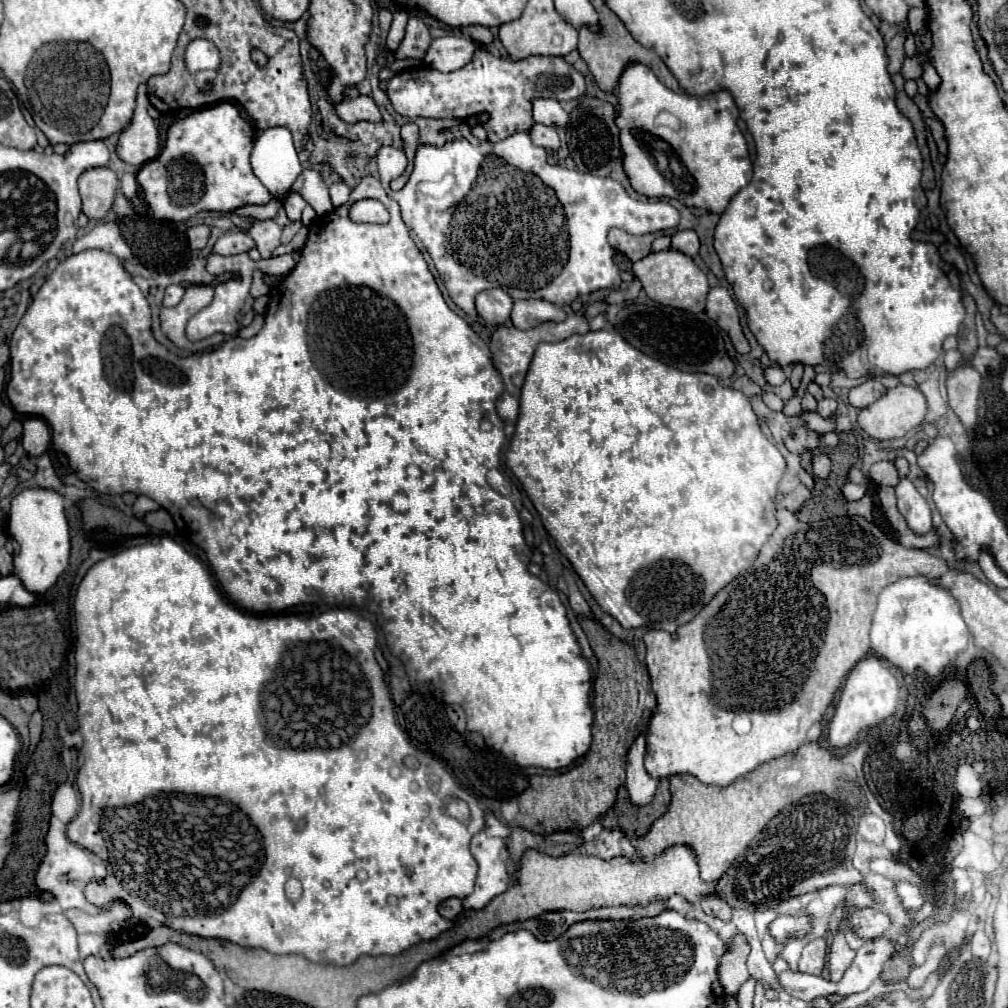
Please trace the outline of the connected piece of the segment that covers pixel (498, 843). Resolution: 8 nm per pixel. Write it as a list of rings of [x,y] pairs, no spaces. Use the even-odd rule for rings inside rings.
[[[485,832],[473,836],[471,854],[479,866],[479,874],[473,894],[463,900],[463,908],[481,910],[493,900],[493,896],[499,896],[509,886],[511,874],[507,874],[507,864],[499,858],[501,850],[505,850],[501,838],[487,836]]]

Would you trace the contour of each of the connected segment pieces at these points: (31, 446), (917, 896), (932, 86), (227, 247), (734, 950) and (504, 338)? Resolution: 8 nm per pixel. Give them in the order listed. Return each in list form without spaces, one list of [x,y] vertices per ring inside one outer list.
[[[27,418],[23,422],[23,436],[21,436],[21,444],[23,450],[27,452],[27,456],[35,458],[47,452],[51,444],[51,432],[49,426],[41,420],[41,418]]]
[[[899,882],[895,884],[895,890],[901,898],[901,904],[915,910],[919,908],[923,902],[925,902],[925,896],[923,896],[923,890],[919,886],[913,886],[913,884],[907,884],[907,882]]]
[[[923,64],[923,80],[925,80],[925,84],[929,86],[929,90],[937,90],[939,88],[939,84],[941,84],[941,78],[939,78],[939,74],[937,74],[937,70],[931,66],[931,64]]]
[[[227,232],[215,242],[213,252],[223,254],[223,256],[233,256],[233,254],[249,252],[255,246],[257,246],[255,240],[251,236],[247,236],[245,232]]]
[[[735,934],[731,944],[727,944],[727,952],[721,956],[717,968],[725,996],[737,996],[739,986],[750,977],[749,970],[745,966],[749,950],[751,948],[743,934]]]
[[[571,312],[563,322],[545,322],[545,324],[539,324],[537,328],[531,328],[531,330],[519,330],[515,326],[499,326],[493,332],[491,344],[489,344],[489,350],[491,350],[491,356],[493,356],[493,366],[499,370],[501,378],[503,378],[503,384],[505,384],[505,394],[501,394],[495,402],[499,416],[507,422],[517,420],[521,386],[523,386],[523,380],[525,380],[527,370],[529,370],[529,364],[531,364],[531,358],[533,358],[533,352],[535,352],[537,344],[541,344],[541,342],[561,342],[561,340],[565,340],[573,334],[587,334],[587,332],[589,332],[587,320],[583,318],[583,314],[575,314],[575,312]]]

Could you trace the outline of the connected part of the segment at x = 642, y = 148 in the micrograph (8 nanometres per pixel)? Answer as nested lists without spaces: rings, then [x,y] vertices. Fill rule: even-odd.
[[[631,64],[625,68],[617,92],[617,126],[625,152],[625,172],[635,192],[649,198],[675,198],[685,206],[721,214],[729,200],[747,186],[753,176],[753,166],[747,142],[737,128],[737,106],[727,90],[705,98],[677,94],[661,84],[647,66]],[[663,110],[669,110],[681,120],[679,132],[653,126],[655,116]]]

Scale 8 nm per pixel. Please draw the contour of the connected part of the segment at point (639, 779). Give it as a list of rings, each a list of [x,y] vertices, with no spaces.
[[[639,736],[627,754],[625,786],[633,806],[649,804],[655,798],[655,790],[657,790],[657,780],[653,780],[643,768],[643,758],[645,758],[645,738]]]

